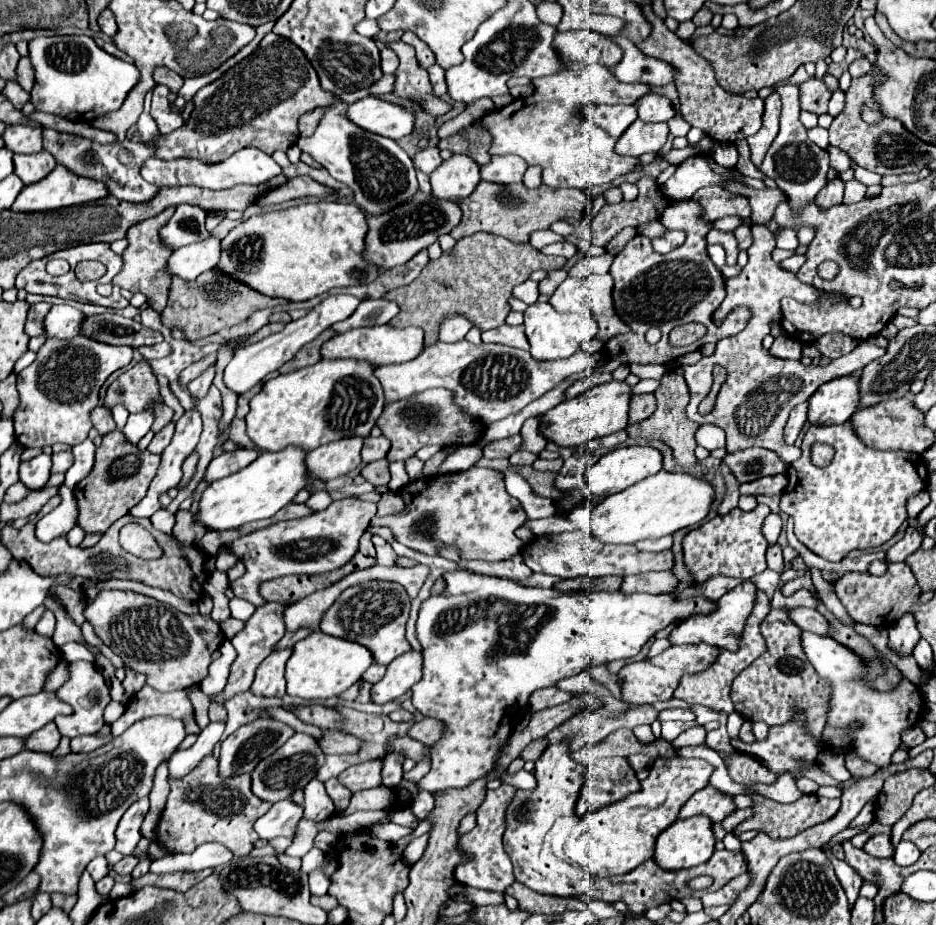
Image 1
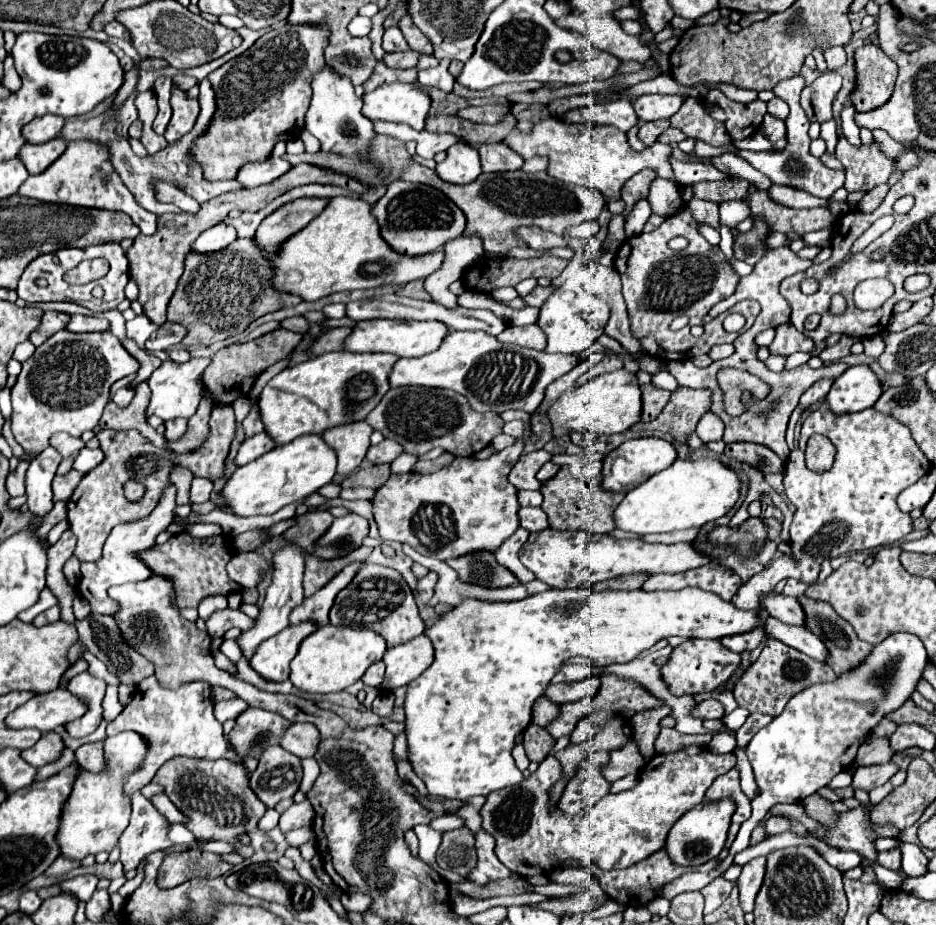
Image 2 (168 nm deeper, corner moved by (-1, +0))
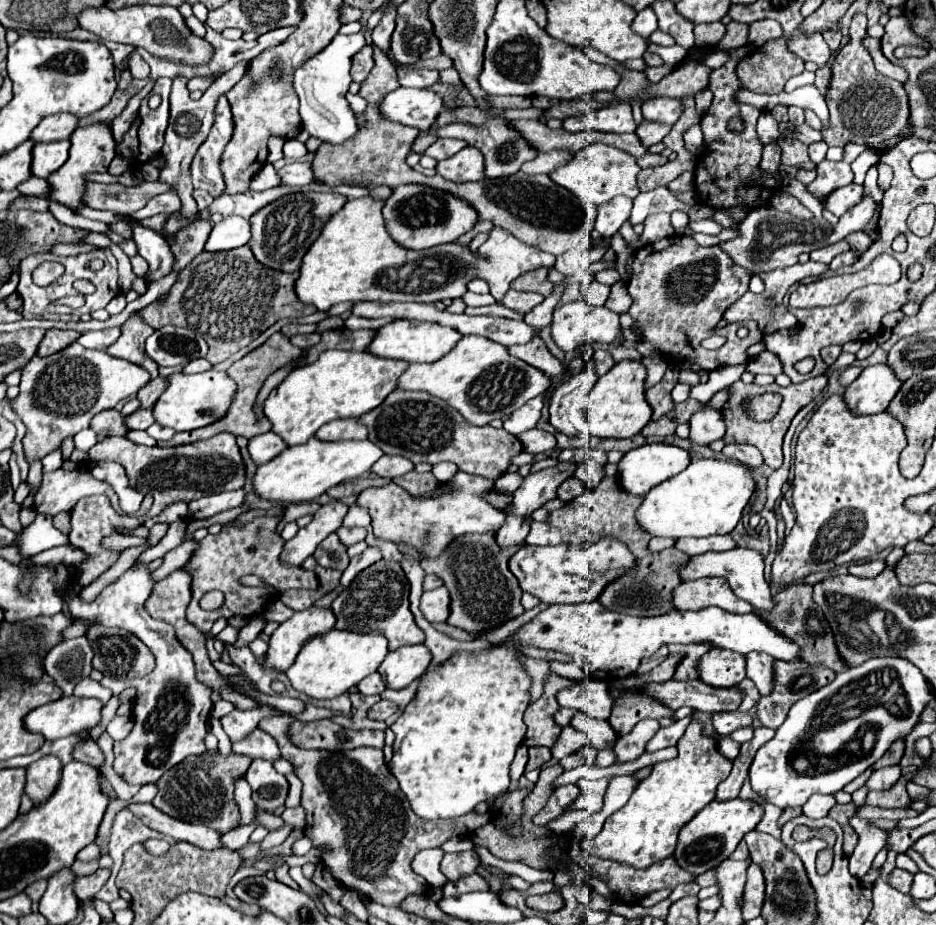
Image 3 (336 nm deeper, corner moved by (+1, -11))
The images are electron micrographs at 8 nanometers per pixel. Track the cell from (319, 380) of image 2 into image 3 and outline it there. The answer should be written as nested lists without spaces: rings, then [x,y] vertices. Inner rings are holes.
[[[326,351],[312,365],[294,369],[264,401],[264,415],[286,445],[306,443],[314,433],[332,419],[360,417],[378,407],[396,387],[398,377],[410,363],[402,359],[376,357],[368,351]]]

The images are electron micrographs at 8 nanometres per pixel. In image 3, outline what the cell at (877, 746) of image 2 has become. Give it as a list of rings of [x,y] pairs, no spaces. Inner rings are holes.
[[[896,741],[896,743],[874,763],[874,769],[900,763],[900,759],[902,759],[902,755],[904,755],[904,749],[906,749],[906,743],[904,743],[904,741]]]

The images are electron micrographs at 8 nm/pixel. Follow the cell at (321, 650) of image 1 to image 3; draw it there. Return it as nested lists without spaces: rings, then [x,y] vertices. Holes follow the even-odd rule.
[[[332,629],[324,635],[310,639],[296,661],[288,667],[286,677],[292,687],[316,699],[332,699],[346,693],[350,687],[358,685],[364,677],[374,673],[384,657],[388,655],[388,639],[380,633],[352,633]]]

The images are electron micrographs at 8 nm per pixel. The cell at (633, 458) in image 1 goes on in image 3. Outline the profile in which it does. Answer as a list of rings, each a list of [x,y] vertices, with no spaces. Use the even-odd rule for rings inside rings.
[[[650,443],[628,451],[620,467],[620,483],[634,495],[644,495],[662,481],[678,475],[690,463],[686,449],[666,443]]]

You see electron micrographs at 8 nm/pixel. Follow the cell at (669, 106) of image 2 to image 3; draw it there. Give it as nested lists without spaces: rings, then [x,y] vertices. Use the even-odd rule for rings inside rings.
[[[662,95],[662,97],[650,97],[642,105],[644,119],[668,123],[668,125],[674,125],[678,121],[678,117],[682,115],[682,111],[684,111],[682,101],[674,99],[674,97],[666,97],[666,95]]]

